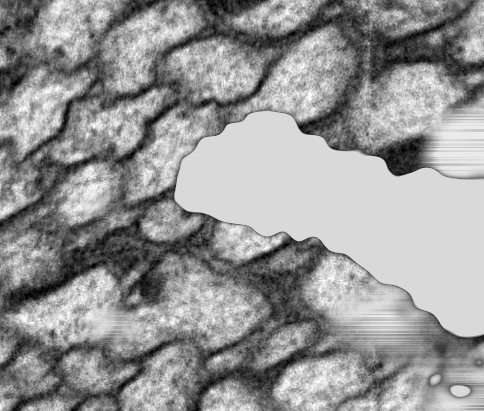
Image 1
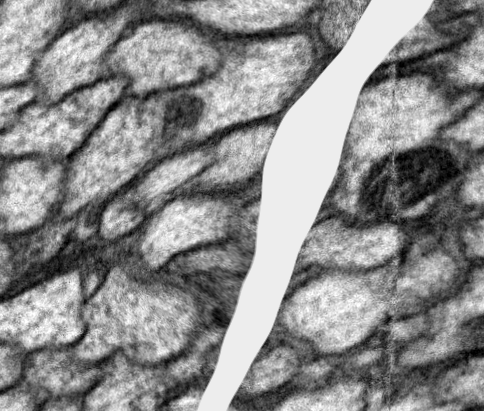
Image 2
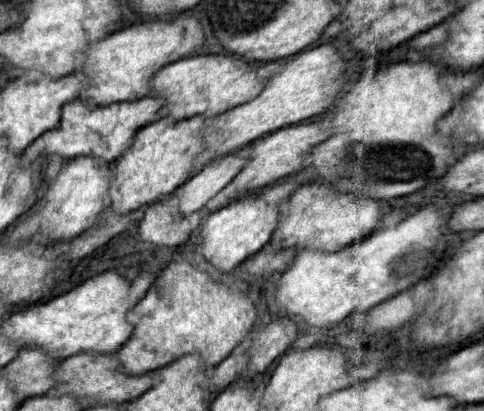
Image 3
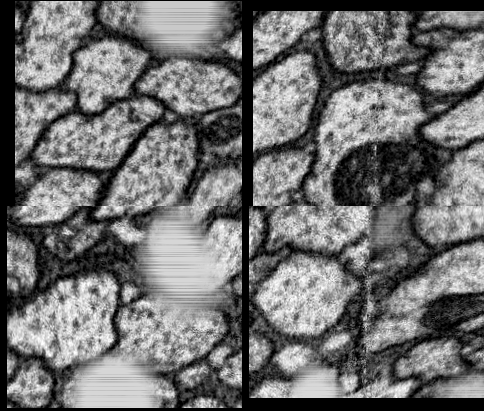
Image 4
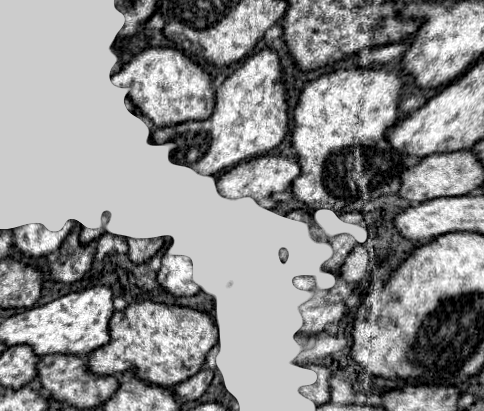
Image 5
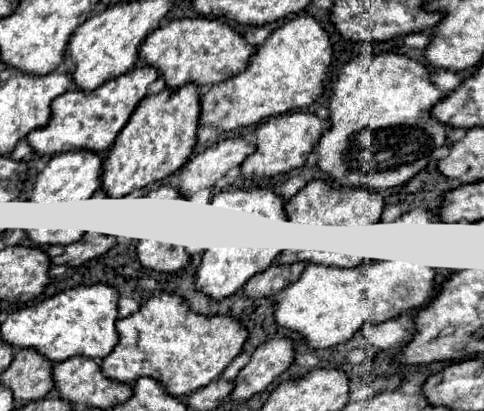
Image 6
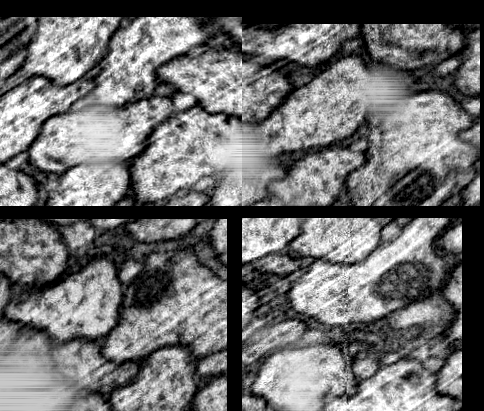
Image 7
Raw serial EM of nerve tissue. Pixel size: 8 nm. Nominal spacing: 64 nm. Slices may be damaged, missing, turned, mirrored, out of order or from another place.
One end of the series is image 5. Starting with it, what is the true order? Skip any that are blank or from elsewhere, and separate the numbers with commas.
5, 4, 2, 6, 3, 1, 7

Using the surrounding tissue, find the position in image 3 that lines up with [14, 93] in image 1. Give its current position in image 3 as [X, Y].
[9, 90]

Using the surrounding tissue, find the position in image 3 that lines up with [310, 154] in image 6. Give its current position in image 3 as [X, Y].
[296, 163]

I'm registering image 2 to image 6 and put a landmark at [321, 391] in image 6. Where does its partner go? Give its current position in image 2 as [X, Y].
[343, 392]

